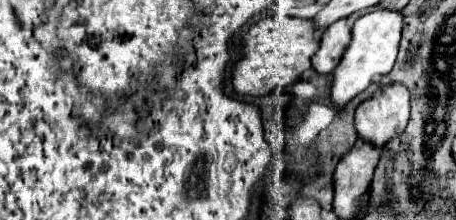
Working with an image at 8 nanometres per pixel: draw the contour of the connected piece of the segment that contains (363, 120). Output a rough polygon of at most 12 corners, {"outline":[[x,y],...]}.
{"outline":[[401,83],[355,111],[363,141],[387,145],[405,131],[409,91]]}

